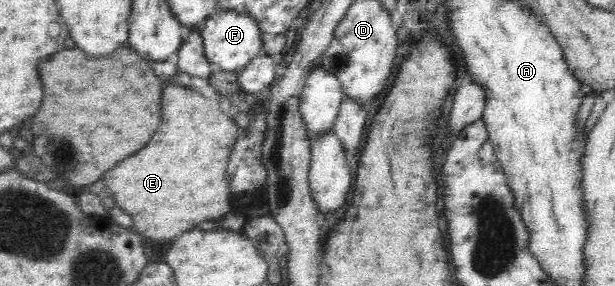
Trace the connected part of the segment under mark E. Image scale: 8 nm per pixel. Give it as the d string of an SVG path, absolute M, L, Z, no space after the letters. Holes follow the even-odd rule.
M169 85L161 101L161 125L153 139L135 155L129 155L113 169L105 171L102 179L113 194L114 205L131 217L131 229L155 243L173 242L179 234L199 227L203 221L223 219L229 212L225 161L237 137L237 131L227 131L231 127L229 115L225 115L227 123L221 123L223 111L215 100L207 101L189 87ZM195 151L195 161L181 159L183 153L193 157Z

